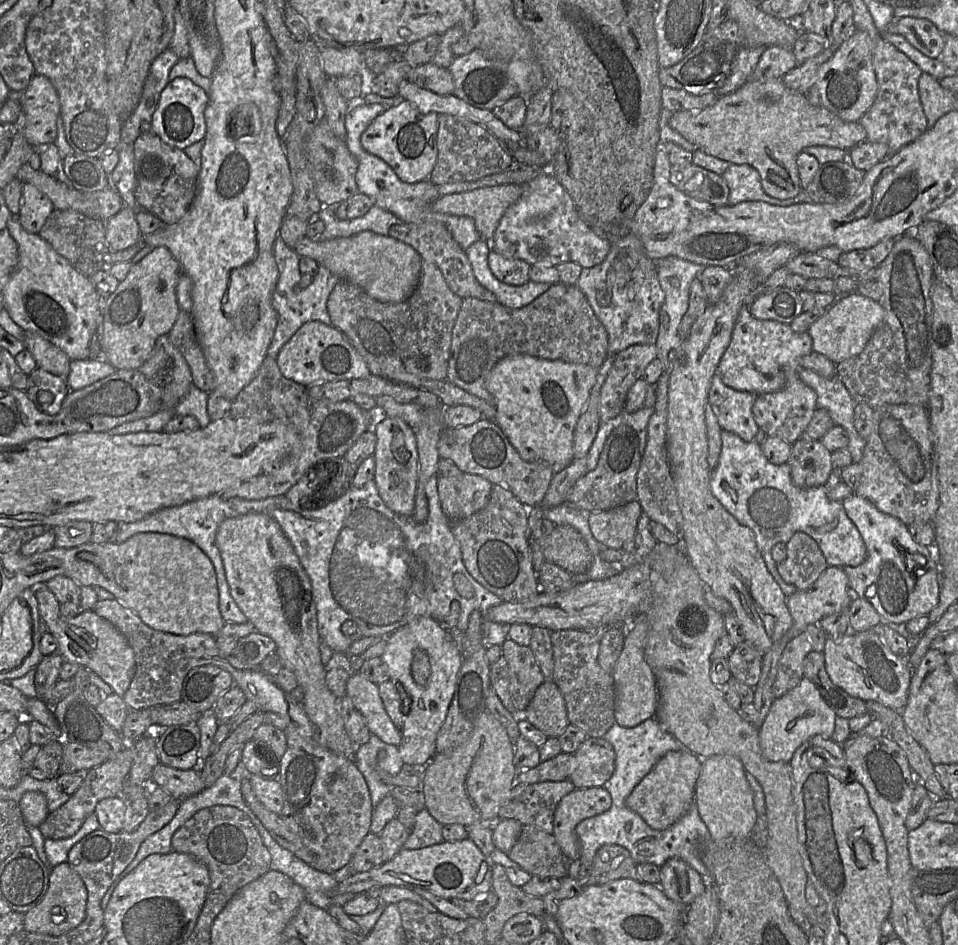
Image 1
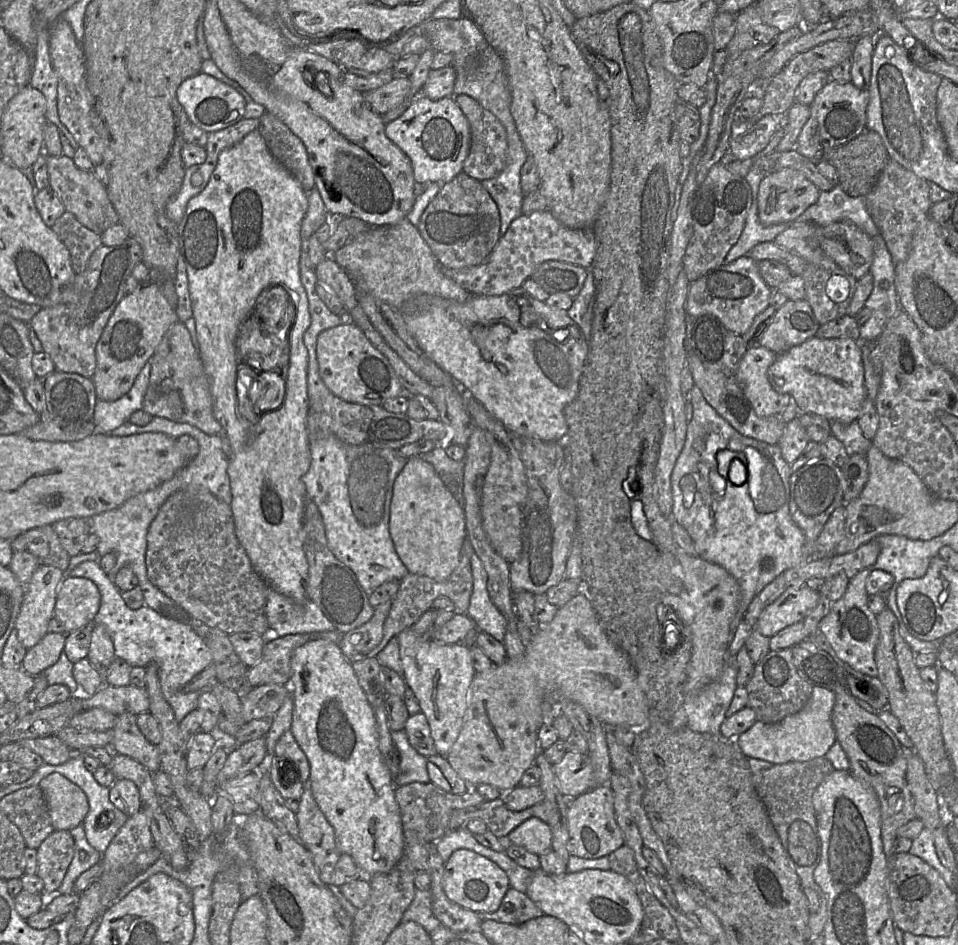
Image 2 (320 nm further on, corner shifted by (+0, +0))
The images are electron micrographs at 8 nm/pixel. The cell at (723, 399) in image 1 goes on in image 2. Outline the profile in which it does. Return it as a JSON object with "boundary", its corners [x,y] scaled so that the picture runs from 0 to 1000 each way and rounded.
{"boundary":[[[784,365],[765,398],[792,441],[813,440],[826,424],[824,417],[810,415],[801,399],[811,376],[799,367]]]}

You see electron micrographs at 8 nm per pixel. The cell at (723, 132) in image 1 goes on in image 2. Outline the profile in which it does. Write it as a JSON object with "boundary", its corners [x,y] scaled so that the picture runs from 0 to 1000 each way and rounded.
{"boundary":[[[817,178],[800,184],[791,201],[791,230],[795,237],[808,238],[831,233],[843,219],[851,216],[856,201],[837,182]]]}

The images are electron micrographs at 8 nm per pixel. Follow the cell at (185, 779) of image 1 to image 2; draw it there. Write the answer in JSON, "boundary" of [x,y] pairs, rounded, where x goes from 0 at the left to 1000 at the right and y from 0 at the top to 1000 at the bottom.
{"boundary":[[[123,757],[118,769],[116,789],[122,797],[136,801],[150,810],[158,818],[168,814],[164,789],[154,785],[143,768],[143,757]]]}

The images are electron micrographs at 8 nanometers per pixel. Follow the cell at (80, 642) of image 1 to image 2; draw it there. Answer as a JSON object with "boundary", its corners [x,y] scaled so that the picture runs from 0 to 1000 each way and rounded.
{"boundary":[[[69,610],[59,624],[55,652],[66,660],[70,671],[96,662],[104,636],[102,621],[95,614]]]}

